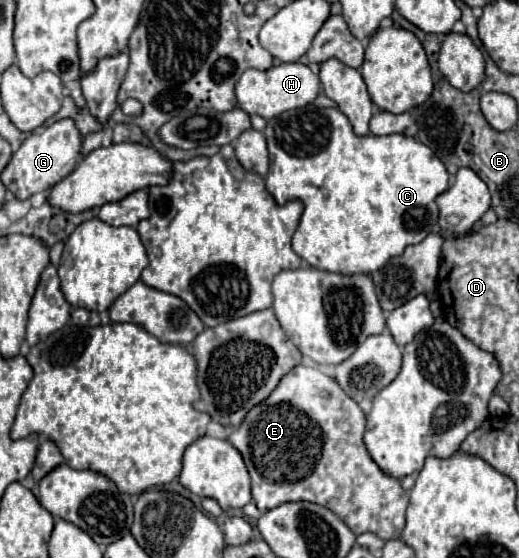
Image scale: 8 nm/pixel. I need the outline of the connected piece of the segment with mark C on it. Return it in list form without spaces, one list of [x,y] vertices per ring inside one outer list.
[[[314,104],[288,110],[268,120],[264,136],[270,159],[266,190],[276,204],[286,204],[290,200],[300,200],[304,204],[292,248],[312,268],[344,276],[372,276],[384,268],[390,258],[422,242],[438,222],[436,196],[448,188],[450,176],[438,156],[414,138],[404,134],[356,136],[352,124],[338,108],[318,108]]]

